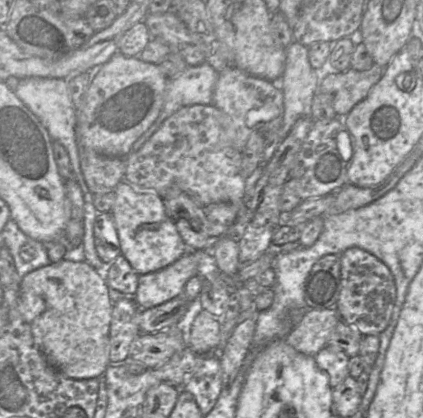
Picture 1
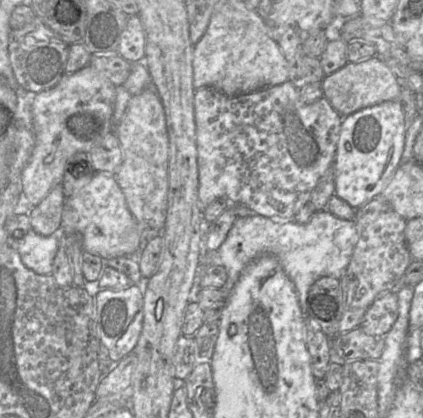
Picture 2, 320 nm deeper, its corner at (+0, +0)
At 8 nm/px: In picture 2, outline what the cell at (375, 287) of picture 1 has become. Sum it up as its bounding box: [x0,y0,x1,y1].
[360,291,398,336]

